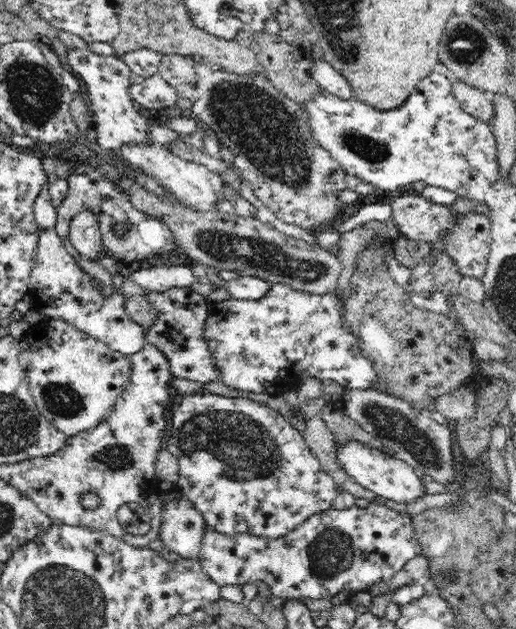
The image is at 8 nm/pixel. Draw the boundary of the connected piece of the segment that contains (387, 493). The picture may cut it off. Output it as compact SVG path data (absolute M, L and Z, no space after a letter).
M349 441L337 446L337 457L347 474L352 476L359 485L373 491L377 497L383 497L399 504L415 504L419 498L427 495L427 489L421 482L422 478L405 461L372 448L366 443Z

